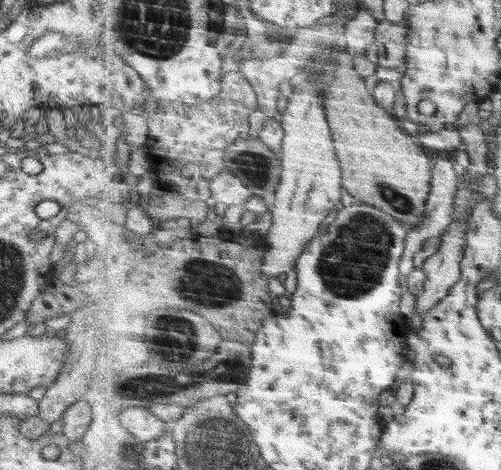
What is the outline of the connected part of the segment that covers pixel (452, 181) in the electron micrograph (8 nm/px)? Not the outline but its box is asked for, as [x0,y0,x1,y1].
[400,158,459,280]

